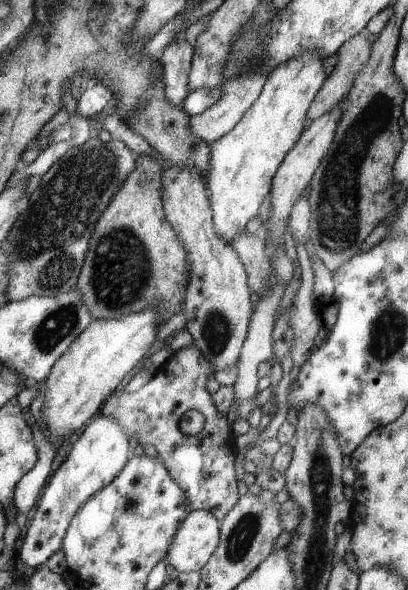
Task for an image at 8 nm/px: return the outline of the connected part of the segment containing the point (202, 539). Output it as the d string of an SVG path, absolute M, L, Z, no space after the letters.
M191 511L180 524L167 558L180 573L199 572L219 545L217 517L210 511Z

